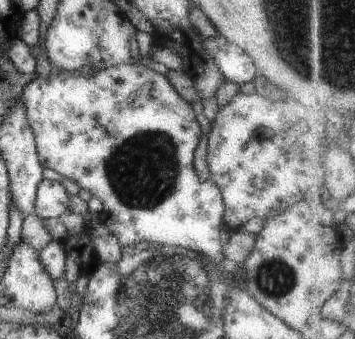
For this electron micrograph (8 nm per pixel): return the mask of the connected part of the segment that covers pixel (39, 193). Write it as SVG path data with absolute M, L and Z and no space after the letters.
M42 178L36 188L32 214L37 215L43 221L57 218L67 212L68 204L69 195L61 183Z

